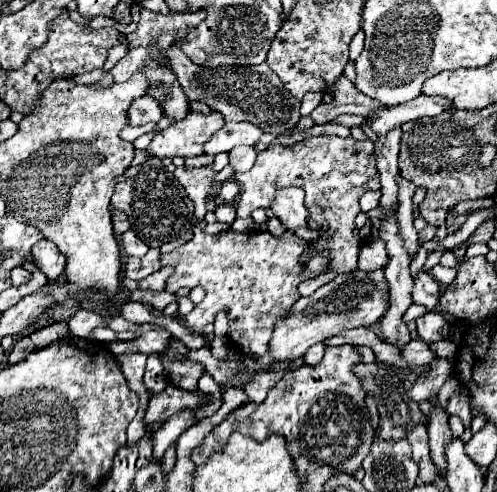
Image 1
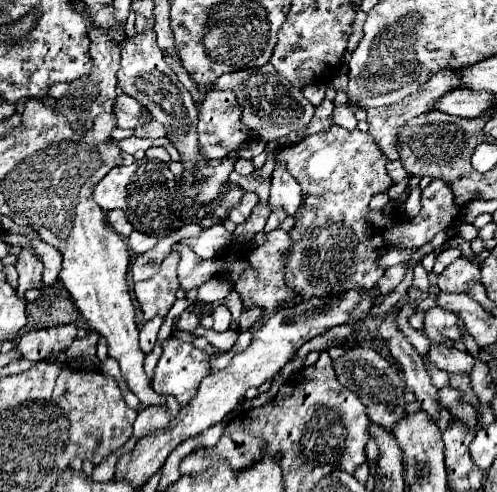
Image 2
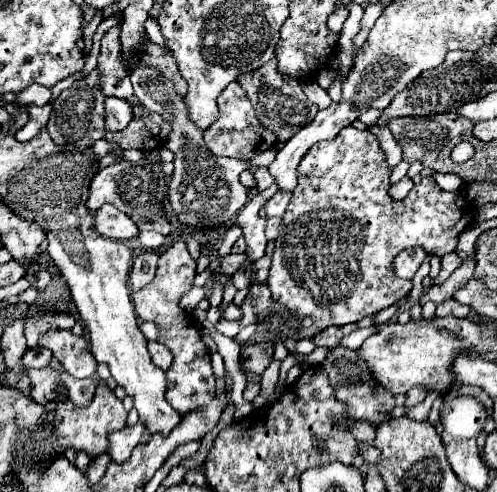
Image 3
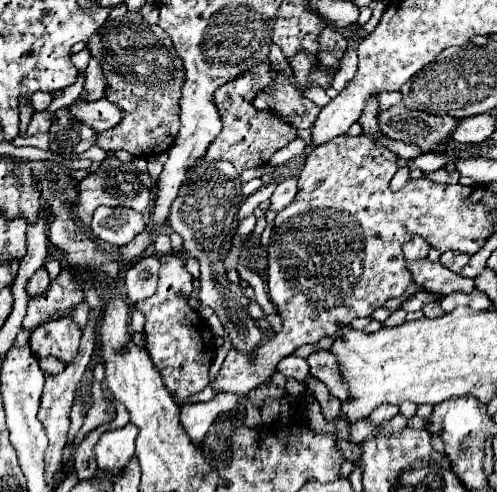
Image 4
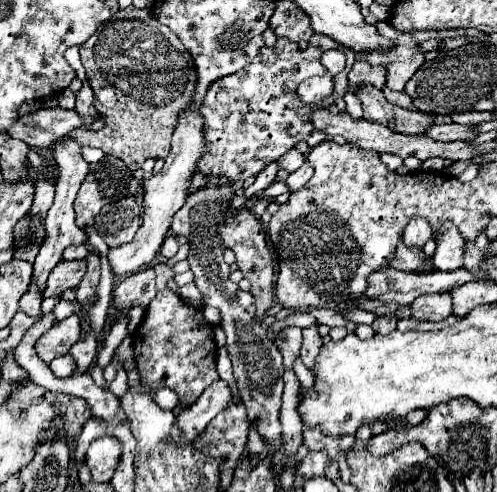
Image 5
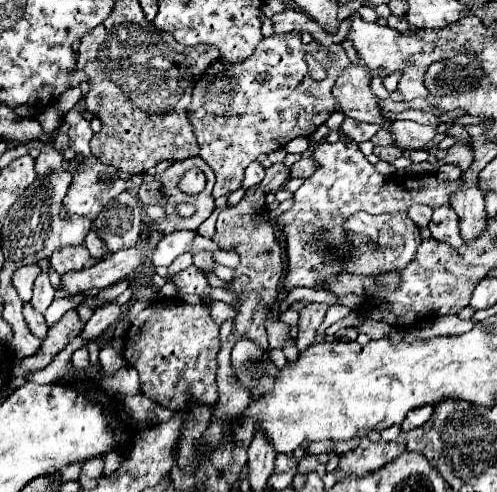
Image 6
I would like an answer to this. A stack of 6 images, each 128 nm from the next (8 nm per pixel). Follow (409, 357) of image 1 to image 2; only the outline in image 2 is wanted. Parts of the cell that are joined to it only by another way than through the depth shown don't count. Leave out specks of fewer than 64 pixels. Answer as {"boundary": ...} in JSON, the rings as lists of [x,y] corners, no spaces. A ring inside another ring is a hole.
{"boundary":[[[434,344],[430,348],[428,360],[432,360],[440,370],[454,374],[470,374],[474,368],[474,356],[468,352],[460,352],[456,348],[446,348],[442,344]]]}

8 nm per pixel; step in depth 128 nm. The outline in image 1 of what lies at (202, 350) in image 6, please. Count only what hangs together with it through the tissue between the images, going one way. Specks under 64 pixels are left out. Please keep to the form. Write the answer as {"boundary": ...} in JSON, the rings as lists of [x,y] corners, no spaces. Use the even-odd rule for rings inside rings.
{"boundary":[[[162,268],[160,272],[156,272],[156,274],[152,274],[152,276],[144,278],[144,280],[140,280],[138,290],[162,292],[162,290],[164,290],[164,284],[166,284],[166,280],[168,280],[168,276],[170,276],[170,274],[172,274],[172,268]],[[170,340],[168,350],[162,354],[162,366],[164,376],[168,384],[176,388],[184,388],[188,392],[198,390],[198,378],[206,372],[204,364],[188,360],[188,348],[180,340]]]}

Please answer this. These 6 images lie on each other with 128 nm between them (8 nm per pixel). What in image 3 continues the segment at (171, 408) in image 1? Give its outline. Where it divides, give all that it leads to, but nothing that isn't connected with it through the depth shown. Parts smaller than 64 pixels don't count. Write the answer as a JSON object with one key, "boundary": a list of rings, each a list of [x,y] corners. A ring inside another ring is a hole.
{"boundary":[[[148,341],[147,346],[153,363],[164,371],[168,369],[173,359],[171,352],[157,341]],[[140,422],[134,426],[126,426],[120,432],[112,432],[112,436],[108,436],[106,454],[112,458],[112,462],[122,464],[124,460],[128,460],[132,450],[138,446],[142,434],[144,434],[144,424],[140,424]]]}

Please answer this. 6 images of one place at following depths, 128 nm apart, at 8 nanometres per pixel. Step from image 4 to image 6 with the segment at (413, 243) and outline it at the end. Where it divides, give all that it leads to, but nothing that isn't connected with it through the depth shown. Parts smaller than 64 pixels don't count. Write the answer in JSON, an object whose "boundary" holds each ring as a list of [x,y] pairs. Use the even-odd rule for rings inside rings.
{"boundary":[[[414,204],[414,206],[408,210],[408,216],[416,222],[416,226],[418,226],[418,228],[424,228],[424,226],[428,226],[428,222],[430,222],[432,208],[422,206],[422,204]]]}

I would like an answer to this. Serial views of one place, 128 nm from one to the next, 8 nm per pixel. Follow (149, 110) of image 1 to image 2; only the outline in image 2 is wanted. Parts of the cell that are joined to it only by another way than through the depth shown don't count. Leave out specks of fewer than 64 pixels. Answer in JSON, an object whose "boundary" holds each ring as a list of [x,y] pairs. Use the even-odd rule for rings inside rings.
{"boundary":[[[120,94],[120,96],[116,96],[116,104],[112,110],[116,112],[116,128],[134,130],[136,126],[140,126],[142,106],[138,104],[136,98],[132,98],[128,94]]]}

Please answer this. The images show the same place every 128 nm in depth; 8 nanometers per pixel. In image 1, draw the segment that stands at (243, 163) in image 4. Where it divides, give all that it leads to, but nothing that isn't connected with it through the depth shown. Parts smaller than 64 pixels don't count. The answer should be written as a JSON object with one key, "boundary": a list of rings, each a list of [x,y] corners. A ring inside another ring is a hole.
{"boundary":[[[190,112],[178,124],[172,124],[168,130],[156,134],[146,148],[148,156],[156,158],[192,158],[204,154],[204,144],[226,124],[220,112]]]}

